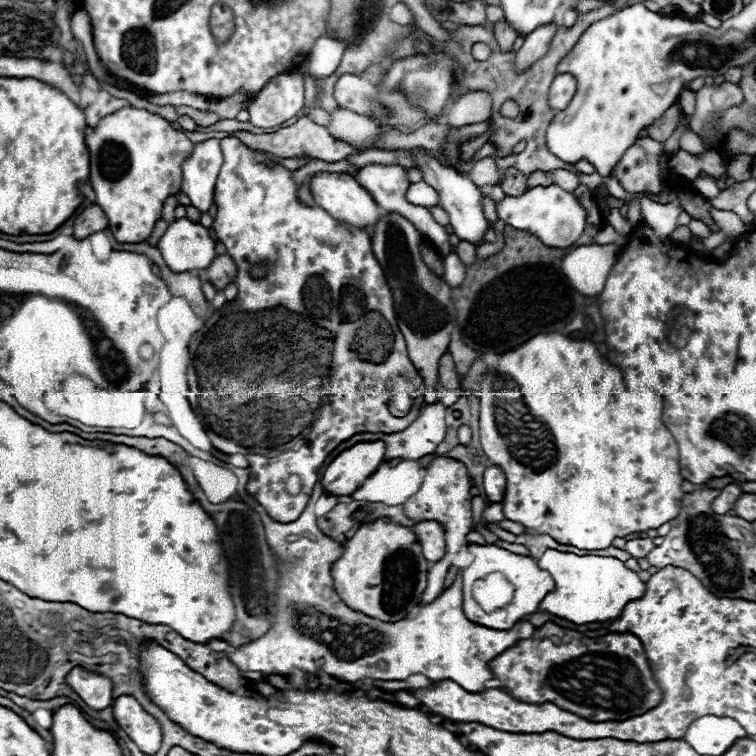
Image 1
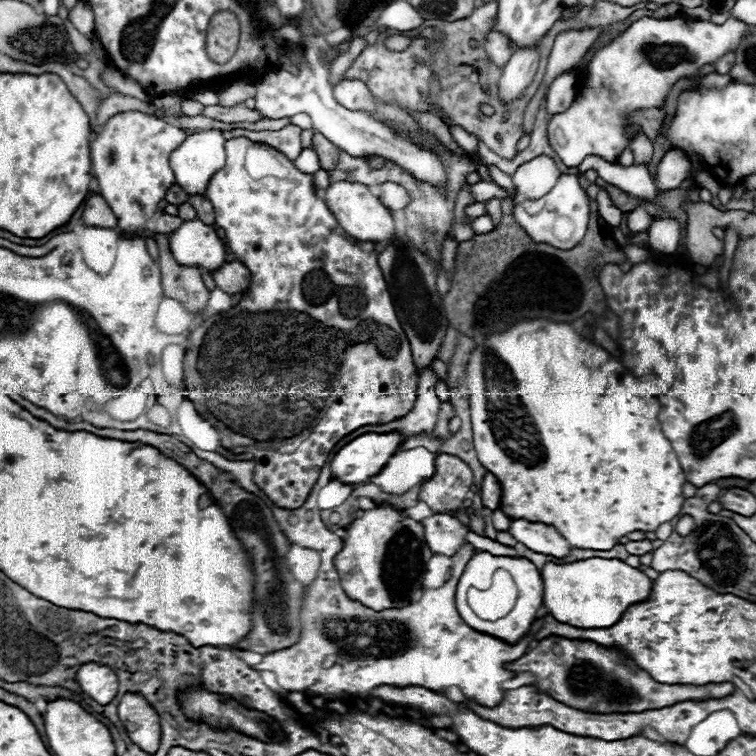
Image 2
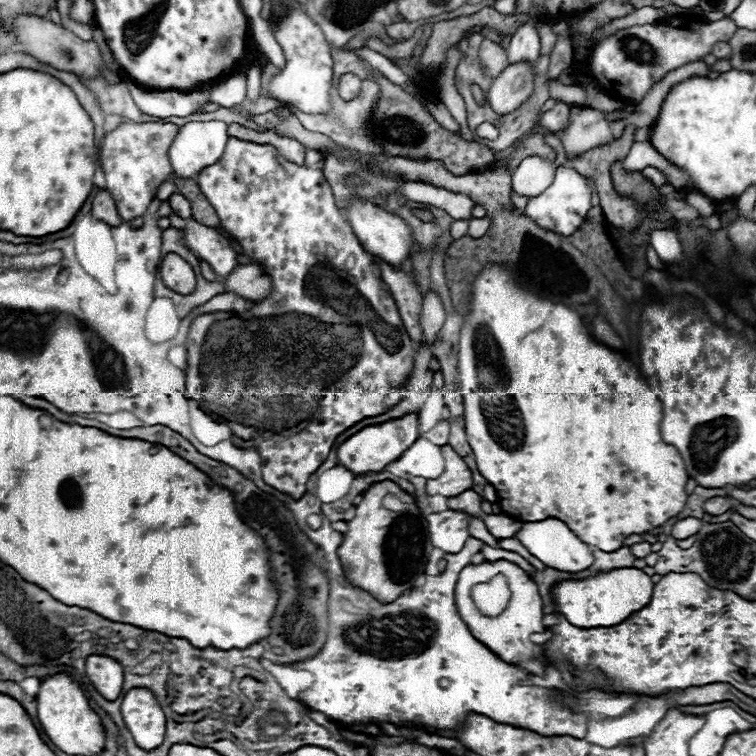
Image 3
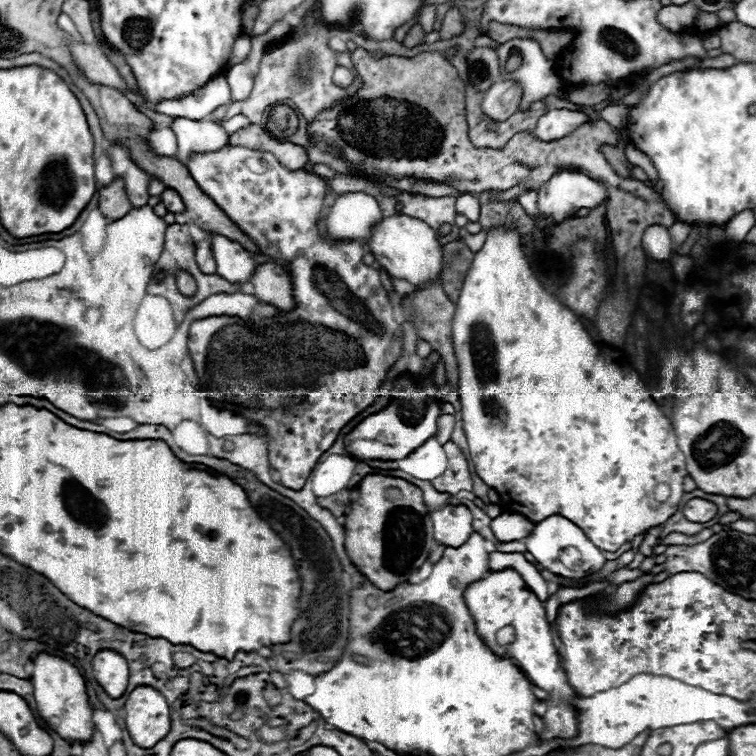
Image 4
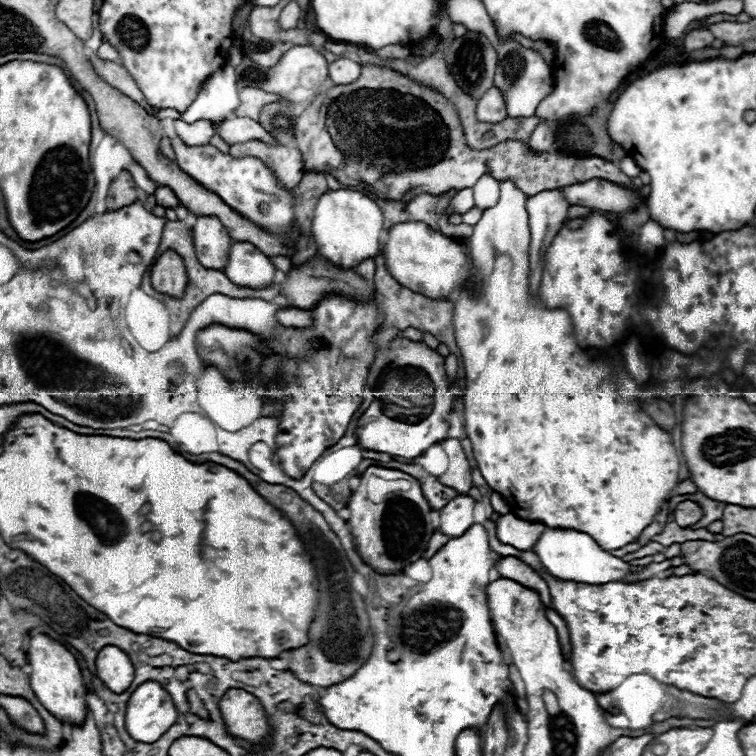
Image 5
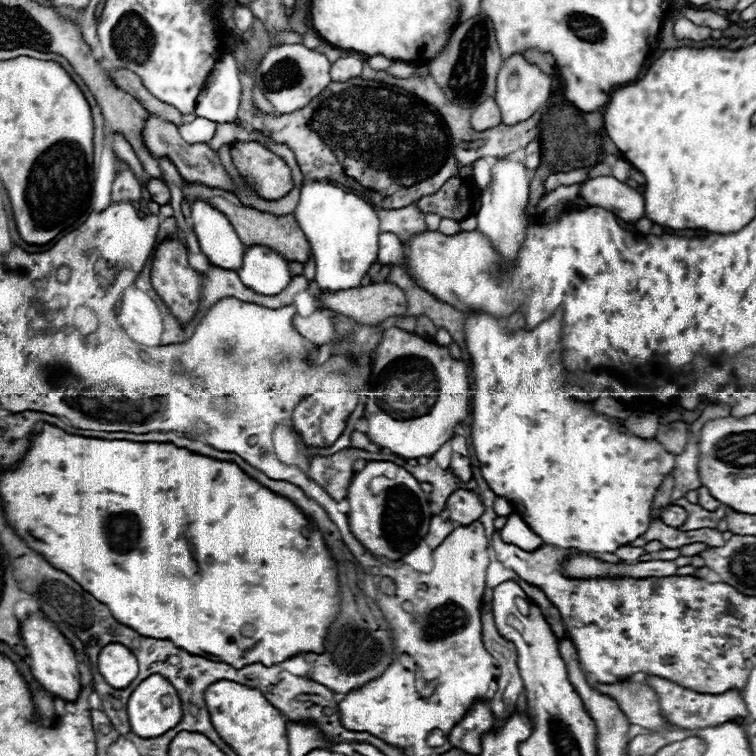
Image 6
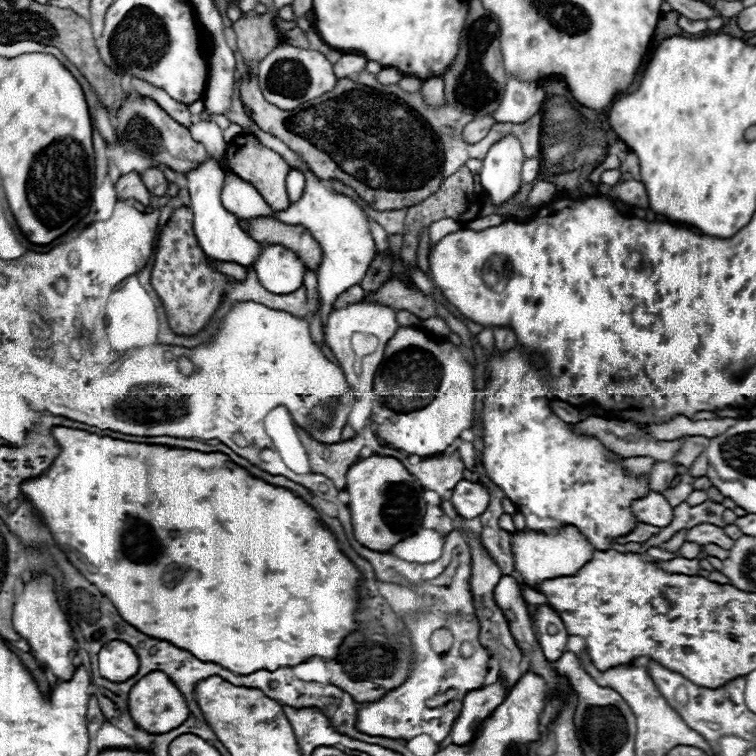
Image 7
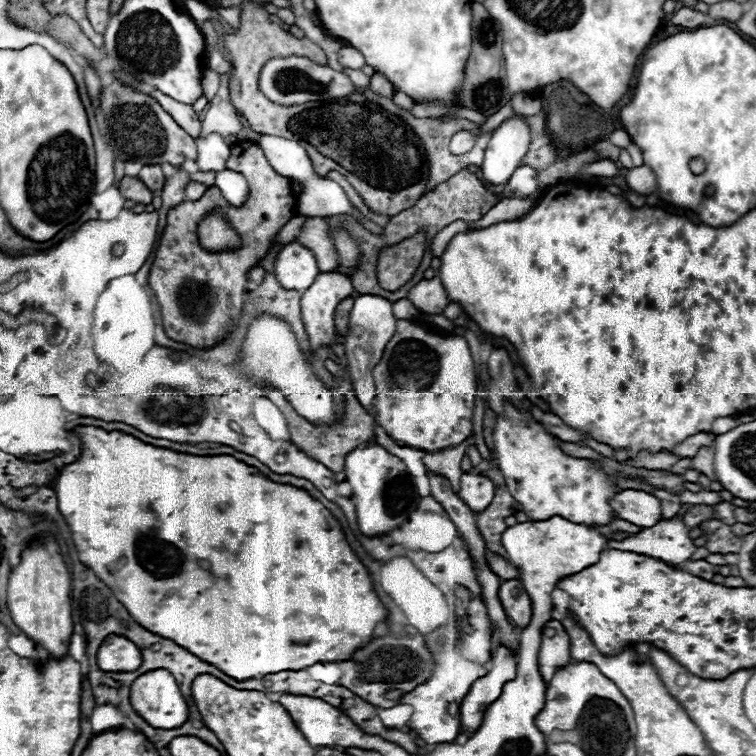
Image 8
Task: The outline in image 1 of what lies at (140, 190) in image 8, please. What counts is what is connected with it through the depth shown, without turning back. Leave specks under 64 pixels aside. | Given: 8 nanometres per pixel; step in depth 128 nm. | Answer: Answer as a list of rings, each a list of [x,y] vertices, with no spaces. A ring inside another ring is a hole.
[[[88,206],[76,220],[74,220],[74,238],[76,240],[84,240],[84,238],[88,238],[90,234],[94,234],[94,232],[100,232],[100,230],[104,230],[104,228],[108,228],[108,218],[106,218],[106,214],[102,212],[102,208],[100,206]]]

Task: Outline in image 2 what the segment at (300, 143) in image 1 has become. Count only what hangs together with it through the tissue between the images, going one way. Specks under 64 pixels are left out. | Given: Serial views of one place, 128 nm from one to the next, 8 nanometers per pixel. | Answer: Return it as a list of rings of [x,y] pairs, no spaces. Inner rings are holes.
[[[286,126],[282,130],[266,130],[266,132],[252,132],[252,130],[224,130],[222,136],[226,140],[230,138],[238,138],[238,136],[244,136],[244,138],[250,138],[252,142],[258,142],[258,144],[268,144],[272,148],[276,148],[278,152],[282,152],[286,158],[294,160],[300,152],[302,152],[302,144],[300,144],[300,134],[302,130],[298,126]],[[320,132],[314,134],[314,152],[318,154],[320,168],[322,170],[332,170],[338,164],[338,148]]]

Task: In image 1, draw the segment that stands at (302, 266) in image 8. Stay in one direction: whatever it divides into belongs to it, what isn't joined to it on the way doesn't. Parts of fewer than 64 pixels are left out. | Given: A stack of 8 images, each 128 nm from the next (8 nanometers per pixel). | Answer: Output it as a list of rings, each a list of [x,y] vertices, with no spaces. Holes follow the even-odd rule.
[[[178,218],[176,222],[172,222],[166,228],[166,232],[160,236],[156,246],[162,252],[162,258],[164,258],[166,266],[174,272],[188,272],[192,268],[206,268],[216,258],[214,238],[210,236],[210,230],[204,228],[202,224],[190,222],[188,218]]]

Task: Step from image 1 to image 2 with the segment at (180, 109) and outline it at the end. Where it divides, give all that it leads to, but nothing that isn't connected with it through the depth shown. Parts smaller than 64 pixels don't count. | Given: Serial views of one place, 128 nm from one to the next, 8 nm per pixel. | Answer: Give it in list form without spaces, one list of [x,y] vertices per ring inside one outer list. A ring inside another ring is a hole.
[[[238,104],[234,108],[222,108],[222,106],[206,106],[202,110],[202,116],[220,120],[220,122],[256,122],[262,116],[256,110],[248,110],[244,104]]]

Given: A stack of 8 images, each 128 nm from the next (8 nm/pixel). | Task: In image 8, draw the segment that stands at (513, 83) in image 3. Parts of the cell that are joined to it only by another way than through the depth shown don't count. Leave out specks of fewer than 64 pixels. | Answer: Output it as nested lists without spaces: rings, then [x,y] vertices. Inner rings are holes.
[[[468,130],[456,132],[454,138],[452,138],[452,142],[450,142],[450,152],[452,154],[466,154],[466,152],[470,152],[472,146],[474,146],[474,142],[476,142],[476,138],[478,136],[470,134]]]

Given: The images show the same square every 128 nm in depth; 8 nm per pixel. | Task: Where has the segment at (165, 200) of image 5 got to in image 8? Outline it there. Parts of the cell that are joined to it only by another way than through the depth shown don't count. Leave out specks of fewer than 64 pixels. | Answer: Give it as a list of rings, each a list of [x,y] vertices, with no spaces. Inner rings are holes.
[[[144,166],[144,168],[140,170],[138,178],[140,178],[140,180],[146,184],[146,188],[152,190],[152,192],[160,192],[160,190],[164,188],[164,182],[166,182],[160,166]]]

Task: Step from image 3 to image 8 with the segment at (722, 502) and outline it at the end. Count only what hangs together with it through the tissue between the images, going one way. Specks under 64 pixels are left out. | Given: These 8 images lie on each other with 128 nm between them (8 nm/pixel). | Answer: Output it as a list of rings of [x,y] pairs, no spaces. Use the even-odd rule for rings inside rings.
[[[620,490],[612,500],[616,514],[640,528],[654,526],[662,520],[662,504],[654,494],[642,490]]]

